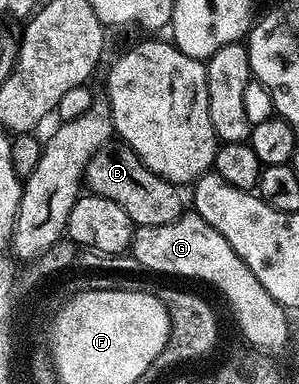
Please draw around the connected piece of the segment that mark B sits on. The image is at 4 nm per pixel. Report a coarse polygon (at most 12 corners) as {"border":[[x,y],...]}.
{"border":[[121,141],[91,157],[84,183],[138,227],[184,214],[181,190]]}

